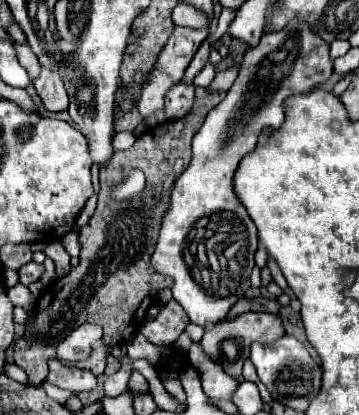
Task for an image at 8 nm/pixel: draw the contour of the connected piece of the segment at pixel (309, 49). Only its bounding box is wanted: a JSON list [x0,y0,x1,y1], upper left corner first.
[151,20,333,326]

